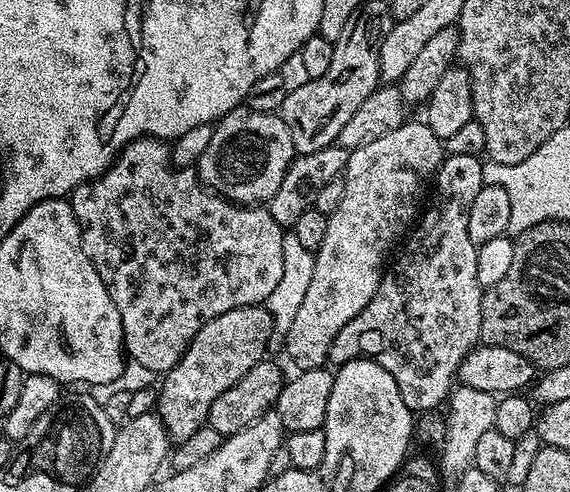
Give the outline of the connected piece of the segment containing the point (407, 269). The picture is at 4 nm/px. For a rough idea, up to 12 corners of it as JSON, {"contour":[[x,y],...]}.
{"contour":[[447,155],[430,209],[331,365],[371,360],[415,414],[482,335],[468,210],[483,161]]}

